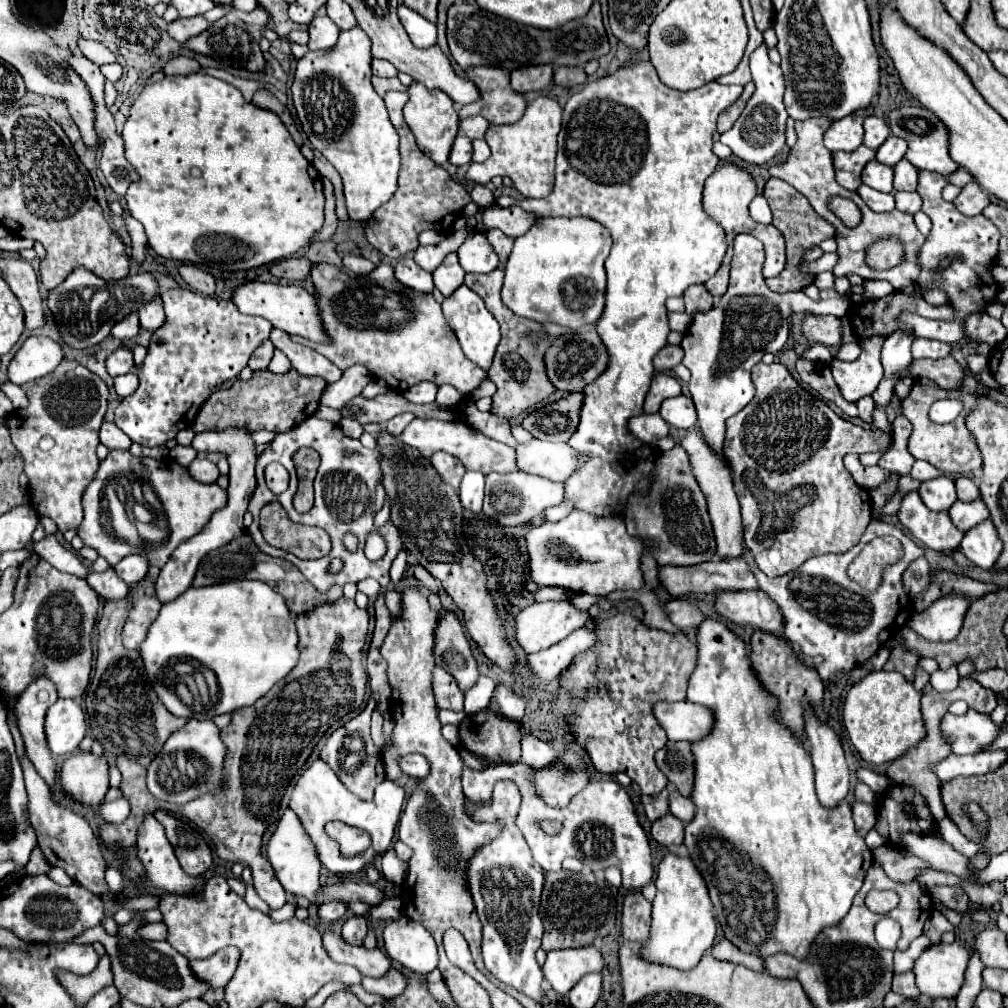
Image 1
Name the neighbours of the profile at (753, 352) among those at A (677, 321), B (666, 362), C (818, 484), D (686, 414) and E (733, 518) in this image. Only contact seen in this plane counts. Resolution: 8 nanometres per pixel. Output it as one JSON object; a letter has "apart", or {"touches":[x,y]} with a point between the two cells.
{"A":{"touches":[689,325]},"B":{"touches":[683,351]},"C":{"touches":[739,410]},"D":{"touches":[695,409]},"E":{"touches":[709,446]}}

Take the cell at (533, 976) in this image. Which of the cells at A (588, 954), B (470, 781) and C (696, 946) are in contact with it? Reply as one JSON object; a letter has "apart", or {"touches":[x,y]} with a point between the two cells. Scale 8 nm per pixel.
{"A":{"touches":[542,974]},"B":{"touches":[516,817]},"C":"apart"}

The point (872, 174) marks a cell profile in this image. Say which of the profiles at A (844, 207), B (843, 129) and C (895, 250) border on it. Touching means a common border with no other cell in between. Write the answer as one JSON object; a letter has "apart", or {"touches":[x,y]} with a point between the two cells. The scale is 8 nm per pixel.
{"A":"apart","B":"apart","C":"apart"}

